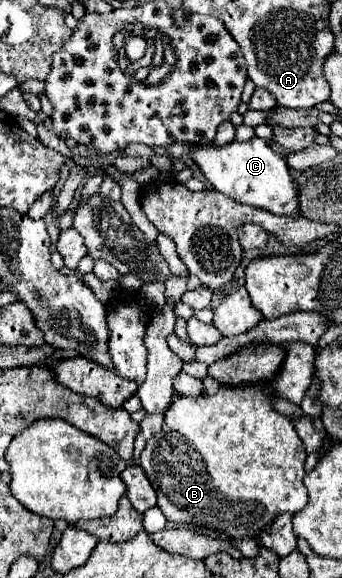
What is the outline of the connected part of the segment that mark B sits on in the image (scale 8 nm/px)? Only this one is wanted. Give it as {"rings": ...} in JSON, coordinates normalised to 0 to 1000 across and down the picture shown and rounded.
{"rings":[[[699,666],[699,670],[640,670],[629,683],[582,683],[582,687],[523,687],[512,683],[477,728],[471,749],[442,756],[412,780],[412,808],[424,822],[436,825],[447,846],[459,849],[459,877],[477,884],[488,901],[529,905],[529,908],[564,908],[564,912],[599,912],[623,915],[635,922],[658,922],[670,933],[751,933],[763,919],[775,919],[816,891],[827,888],[868,888],[898,874],[898,846],[886,839],[892,825],[892,773],[874,760],[851,721],[822,718],[798,708],[787,680],[763,666]]]}

